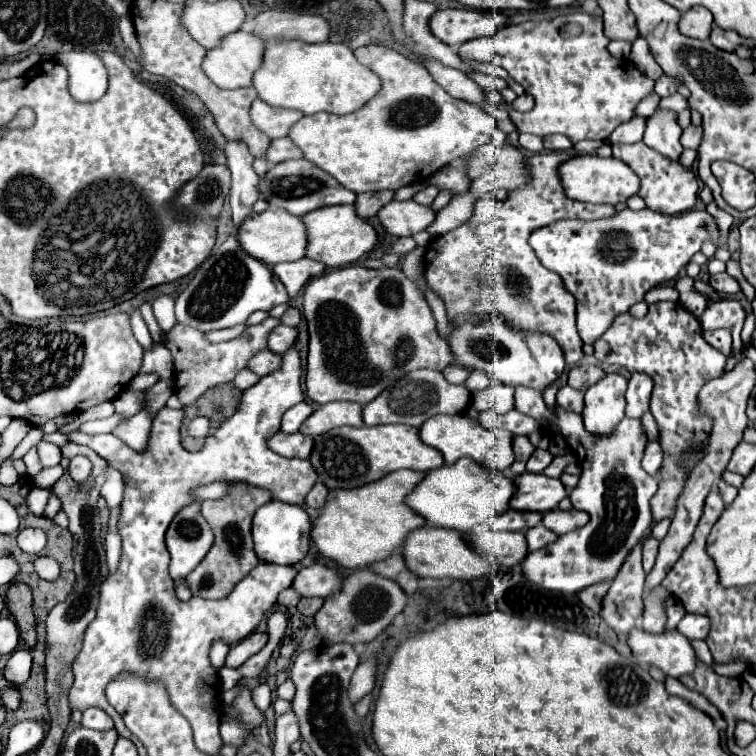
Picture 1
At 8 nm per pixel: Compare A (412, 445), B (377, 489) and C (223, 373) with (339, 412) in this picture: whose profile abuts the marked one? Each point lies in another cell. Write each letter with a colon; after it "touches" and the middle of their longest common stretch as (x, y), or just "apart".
A: touches (325, 432)
B: apart
C: apart

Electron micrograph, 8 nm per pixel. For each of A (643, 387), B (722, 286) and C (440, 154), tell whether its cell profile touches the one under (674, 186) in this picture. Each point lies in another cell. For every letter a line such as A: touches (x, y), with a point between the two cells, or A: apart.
A: apart
B: apart
C: apart

